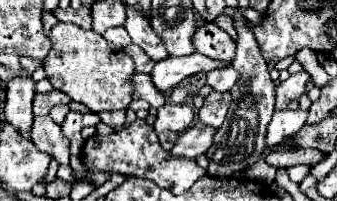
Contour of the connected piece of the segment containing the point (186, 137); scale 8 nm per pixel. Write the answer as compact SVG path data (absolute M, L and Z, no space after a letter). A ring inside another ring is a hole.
M195 123L191 129L187 129L187 131L183 131L179 135L179 141L177 141L175 149L171 151L171 155L197 159L199 155L203 155L211 147L215 131L217 131L215 127L209 127L209 125L203 125L203 123Z

